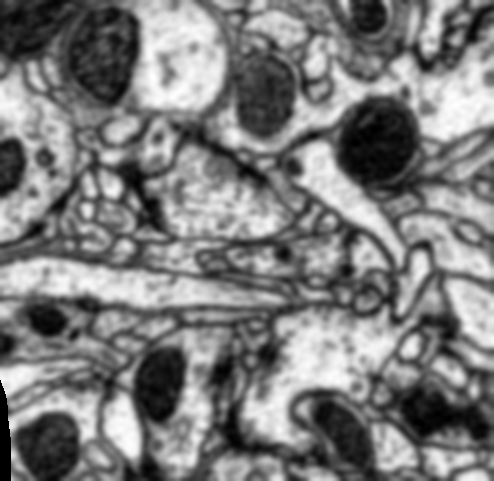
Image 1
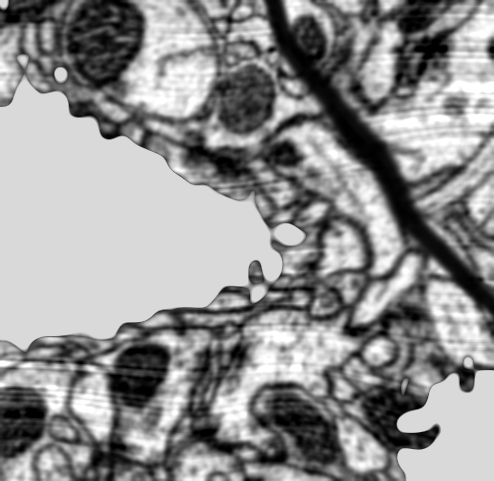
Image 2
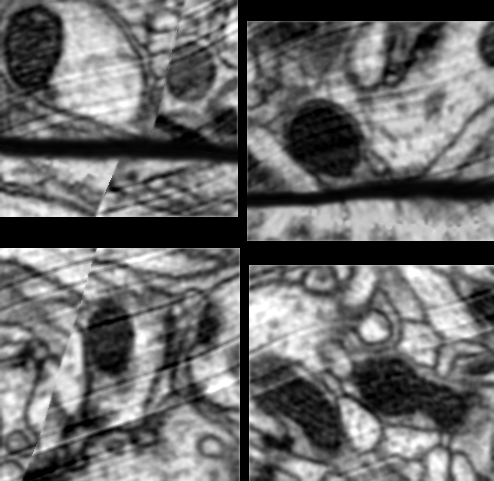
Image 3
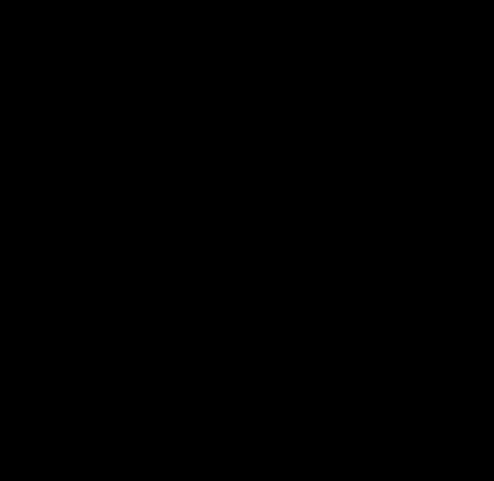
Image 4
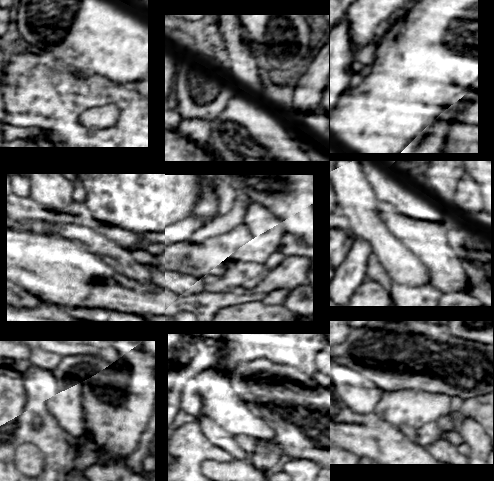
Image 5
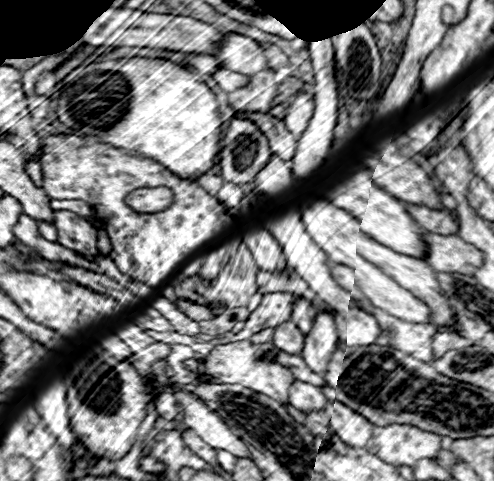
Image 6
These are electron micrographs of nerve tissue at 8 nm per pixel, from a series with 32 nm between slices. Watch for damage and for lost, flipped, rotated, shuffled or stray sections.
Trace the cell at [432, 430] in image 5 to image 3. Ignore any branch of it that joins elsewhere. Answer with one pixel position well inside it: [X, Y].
[414, 472]

